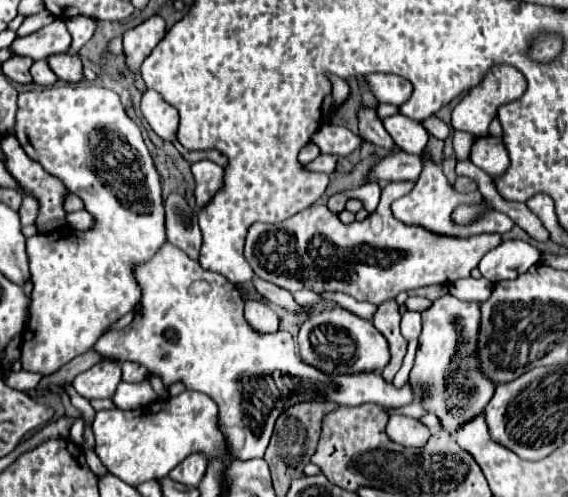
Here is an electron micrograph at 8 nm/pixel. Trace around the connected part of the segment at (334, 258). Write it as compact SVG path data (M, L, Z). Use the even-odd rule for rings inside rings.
M389 183L381 191L379 207L365 219L349 225L341 223L327 205L313 205L289 217L283 223L255 223L247 231L245 259L253 273L291 293L299 289L341 291L357 301L383 303L395 299L401 291L425 285L445 285L461 277L469 277L481 257L501 243L497 233L481 233L479 237L439 237L427 233L419 225L403 225L395 221L391 203L407 194L413 183Z

